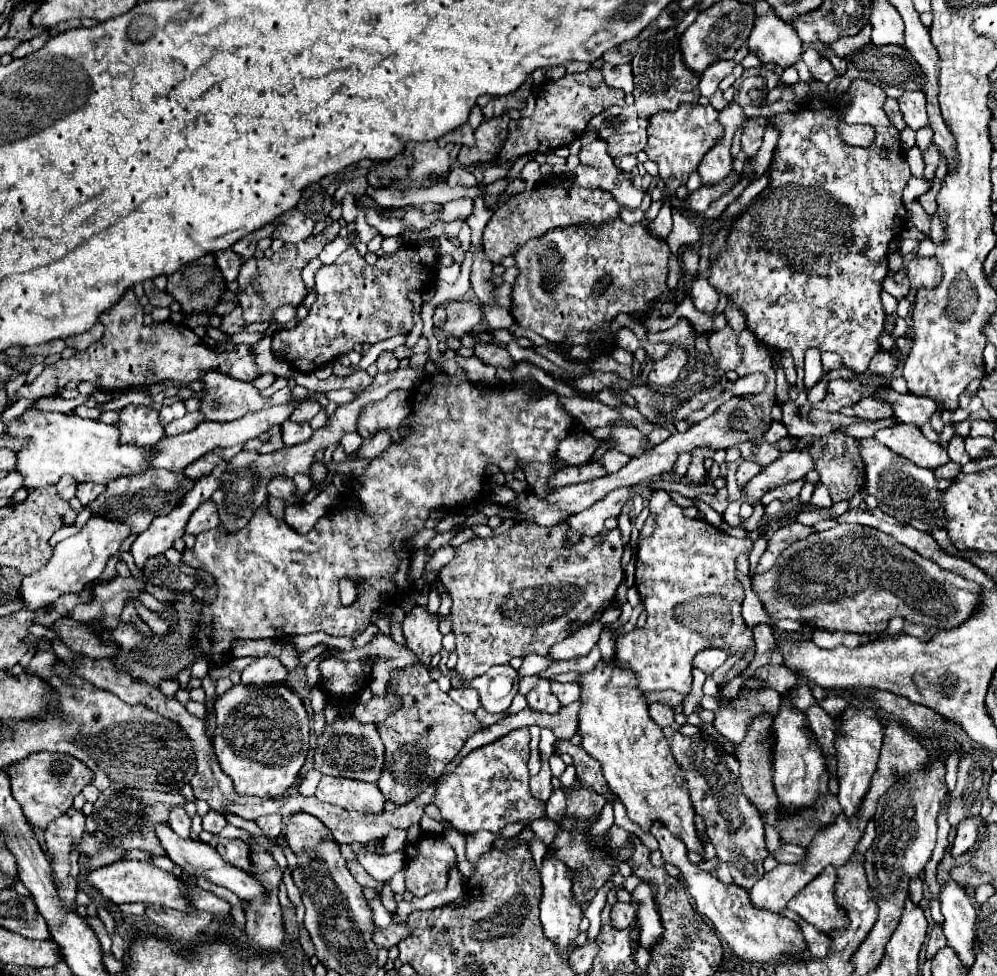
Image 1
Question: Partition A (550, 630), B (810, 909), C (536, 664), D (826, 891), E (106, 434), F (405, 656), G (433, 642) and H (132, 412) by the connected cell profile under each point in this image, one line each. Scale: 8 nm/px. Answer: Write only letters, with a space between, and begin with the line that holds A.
A
B D
C
E
F
G
H

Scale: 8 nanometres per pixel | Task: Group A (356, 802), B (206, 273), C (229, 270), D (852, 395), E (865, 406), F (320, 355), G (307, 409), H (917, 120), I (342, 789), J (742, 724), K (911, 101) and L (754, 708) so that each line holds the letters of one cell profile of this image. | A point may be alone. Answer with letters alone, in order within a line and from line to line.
A I
B
C
D
E
F
G
H K
J L

